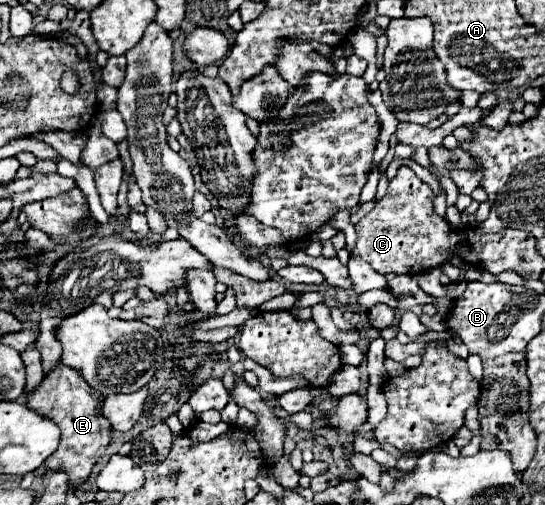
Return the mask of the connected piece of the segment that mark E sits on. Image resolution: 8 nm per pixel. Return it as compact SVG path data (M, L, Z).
M57 364L51 374L39 384L39 388L29 394L27 406L43 418L53 420L61 430L59 448L45 460L47 470L63 470L69 478L71 488L79 488L91 474L95 462L103 456L109 440L111 440L111 426L101 414L101 394L85 384L85 380L71 370L69 366Z

